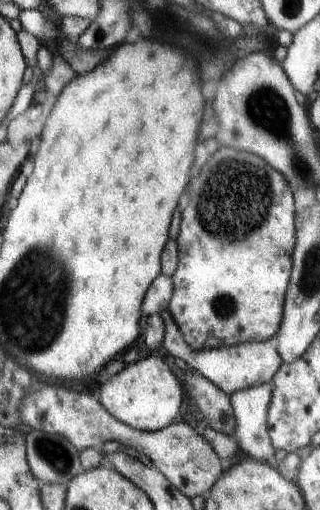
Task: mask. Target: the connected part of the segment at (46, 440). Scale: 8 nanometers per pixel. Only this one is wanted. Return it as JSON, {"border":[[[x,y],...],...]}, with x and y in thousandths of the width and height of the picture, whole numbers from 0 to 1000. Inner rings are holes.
{"border":[[[106,841],[78,855],[78,884],[94,925],[131,951],[219,947],[234,933],[259,927],[247,882],[197,855],[169,849],[147,849],[134,843]]]}

